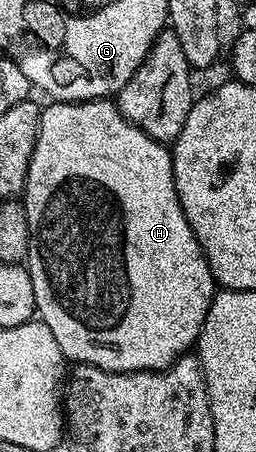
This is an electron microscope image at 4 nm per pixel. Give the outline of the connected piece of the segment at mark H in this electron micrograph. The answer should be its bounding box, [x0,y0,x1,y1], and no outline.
[21,99,217,372]

